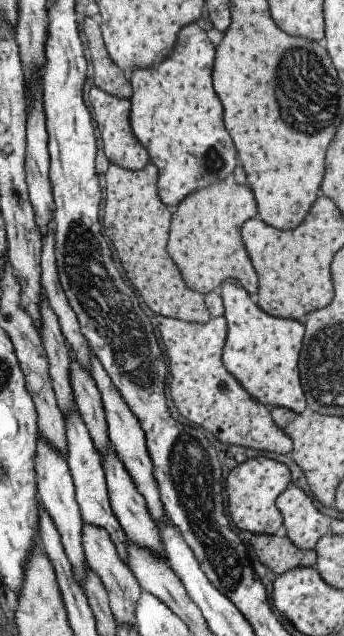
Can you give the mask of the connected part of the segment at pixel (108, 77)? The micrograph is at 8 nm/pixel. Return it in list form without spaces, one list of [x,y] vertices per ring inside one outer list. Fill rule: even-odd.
[[[85,17],[81,28],[87,38],[89,56],[93,64],[94,85],[105,94],[129,99],[132,93],[130,82],[123,76],[123,71],[109,58],[102,41],[100,24],[90,17]]]

